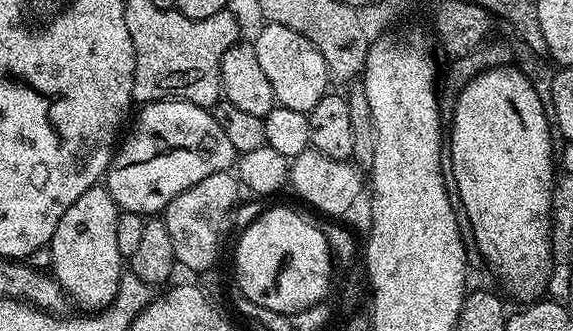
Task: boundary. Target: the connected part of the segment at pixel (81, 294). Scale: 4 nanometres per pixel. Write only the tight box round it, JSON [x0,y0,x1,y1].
[50,184,125,312]

